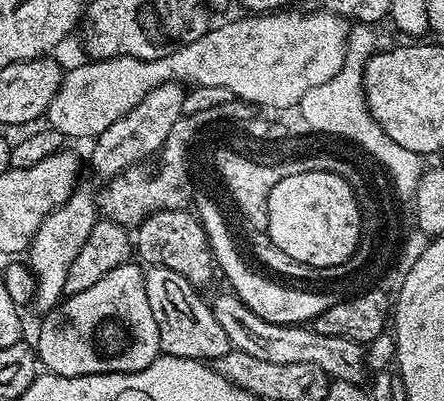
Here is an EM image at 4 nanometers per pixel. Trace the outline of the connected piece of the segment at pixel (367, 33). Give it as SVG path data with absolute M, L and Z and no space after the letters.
M356 24L351 27L345 63L342 64L341 71L324 84L319 84L307 92L300 100L299 107L311 131L321 130L324 134L345 138L346 141L353 142L353 147L364 151L373 160L380 158L380 161L387 162L391 170L398 172L400 190L408 193L412 190L411 186L420 182L426 163L421 155L410 152L410 148L402 148L402 144L390 140L390 136L382 132L378 120L374 120L374 116L368 110L368 99L364 97L364 69L369 58L378 50L372 30L373 27L368 24Z

